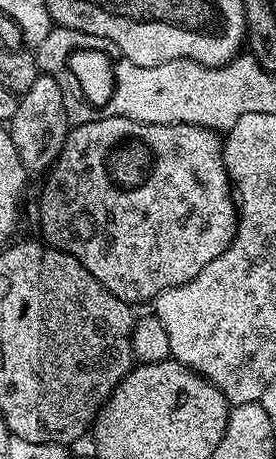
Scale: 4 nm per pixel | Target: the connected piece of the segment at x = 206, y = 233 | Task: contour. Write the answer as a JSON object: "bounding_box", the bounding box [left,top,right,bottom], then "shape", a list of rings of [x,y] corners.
{"bounding_box":[39,117,239,307],"shape":[[[100,117],[93,122],[85,122],[76,125],[67,134],[64,146],[61,147],[59,157],[51,165],[49,172],[46,174],[47,182],[43,185],[43,190],[39,193],[39,229],[42,240],[53,246],[54,249],[65,251],[101,283],[117,299],[126,301],[132,307],[139,307],[142,301],[147,303],[154,302],[167,289],[177,287],[181,283],[189,283],[217,255],[221,255],[231,245],[235,238],[235,228],[239,222],[237,212],[237,202],[233,196],[233,186],[231,180],[227,177],[227,169],[223,165],[223,142],[220,134],[214,129],[206,129],[200,125],[150,125],[144,121],[134,121],[128,117]]]}

